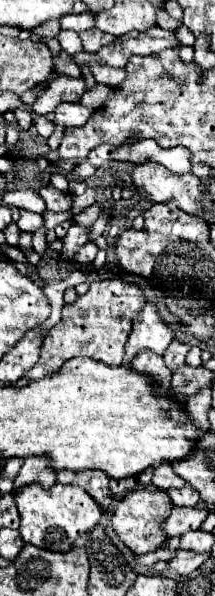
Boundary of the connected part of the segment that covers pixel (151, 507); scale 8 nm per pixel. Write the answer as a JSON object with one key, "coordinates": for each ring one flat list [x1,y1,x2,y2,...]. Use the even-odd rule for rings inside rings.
{"coordinates":[[135,490,125,494,125,498,115,506,111,522,121,542,133,554,149,554,149,552,155,552,155,548,159,550,169,540,167,532,163,532,163,520,167,520,167,516,171,514,171,508,173,508,171,498,163,490,153,490,153,492]]}

